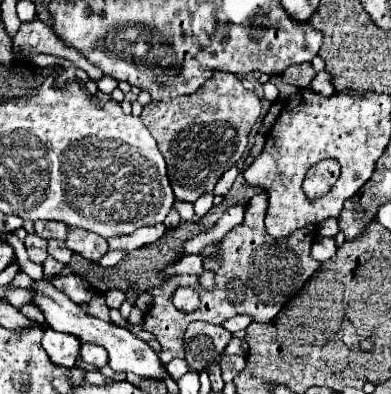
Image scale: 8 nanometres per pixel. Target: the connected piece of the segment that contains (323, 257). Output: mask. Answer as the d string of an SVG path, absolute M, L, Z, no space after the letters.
M320 237L314 245L312 245L312 257L316 257L316 261L328 261L332 259L336 253L336 243L334 239L326 239L326 237Z

